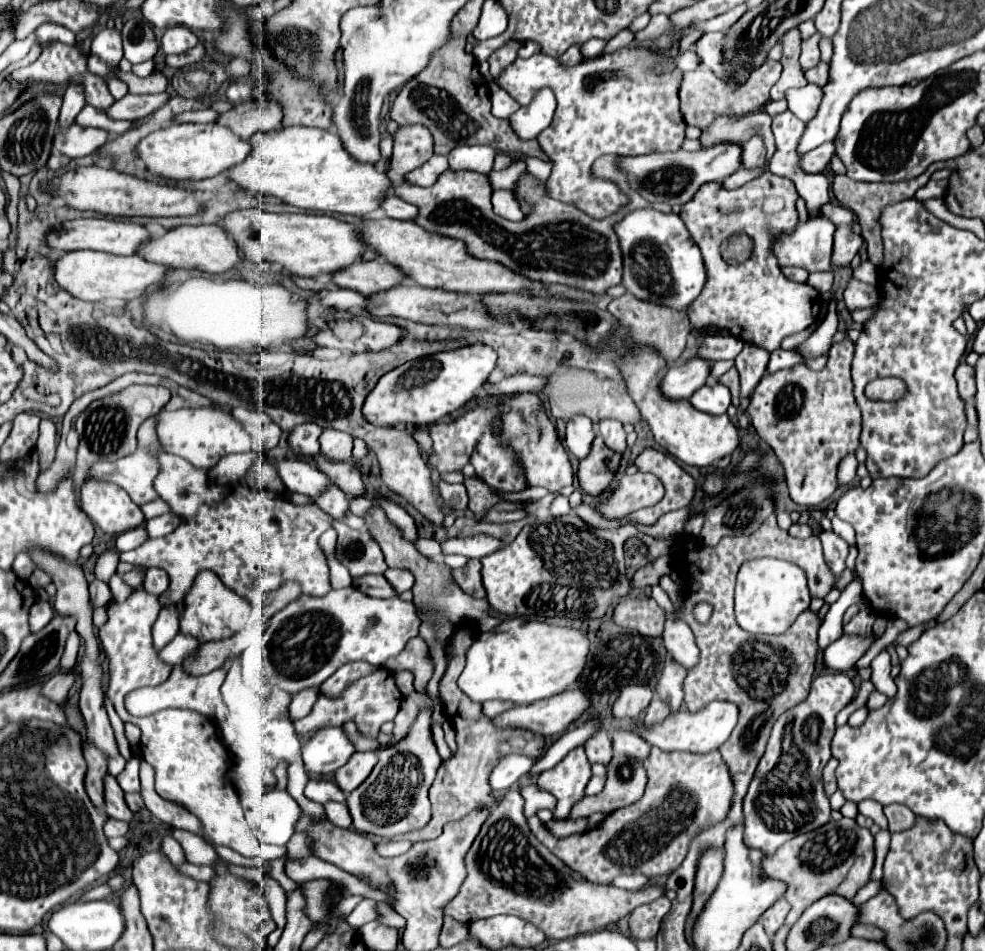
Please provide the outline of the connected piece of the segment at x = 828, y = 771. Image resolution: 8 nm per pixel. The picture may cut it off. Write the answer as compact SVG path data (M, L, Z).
M831 757L829 763L823 769L823 783L825 783L825 793L831 795L837 789L837 781L835 781L835 767L837 767L837 759Z

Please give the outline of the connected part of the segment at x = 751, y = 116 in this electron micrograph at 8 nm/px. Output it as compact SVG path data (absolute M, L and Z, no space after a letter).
M765 111L747 113L741 117L721 115L707 129L701 129L699 143L703 149L709 149L721 141L745 143L745 139L749 139L755 133L765 137L767 159L769 159L775 153L775 141L773 141L773 133L771 133L771 117Z

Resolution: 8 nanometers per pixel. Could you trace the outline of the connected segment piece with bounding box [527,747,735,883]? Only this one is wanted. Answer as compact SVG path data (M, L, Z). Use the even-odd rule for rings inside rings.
M657 747L651 749L643 767L647 771L645 795L633 805L609 813L595 829L557 839L547 833L537 817L529 817L527 823L531 833L573 871L585 875L593 883L625 875L627 869L637 867L637 863L683 863L689 843L701 831L727 817L735 791L729 769L719 749L709 753L665 753ZM671 791L673 797L669 797Z

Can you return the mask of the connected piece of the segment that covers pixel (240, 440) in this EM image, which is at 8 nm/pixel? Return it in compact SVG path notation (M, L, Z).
M219 406L218 409L205 407L205 409L177 409L177 411L165 411L163 409L155 415L155 431L157 431L157 437L159 437L165 451L183 457L185 461L189 461L193 467L199 467L199 469L215 467L223 455L250 451L250 438L245 439L243 434L245 431L241 429L240 423L234 416L226 411L225 406Z

